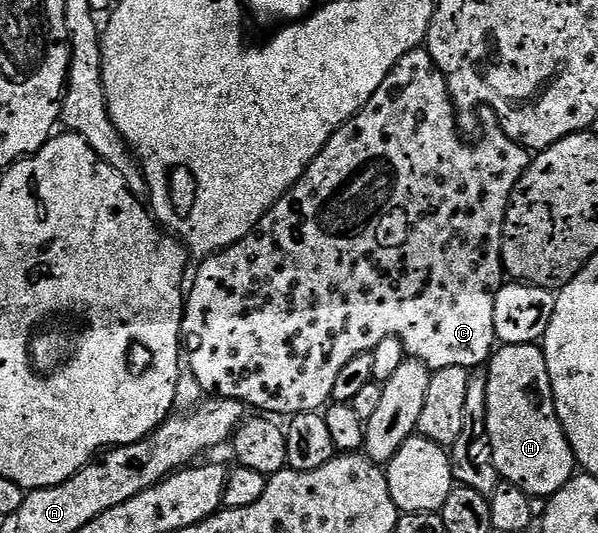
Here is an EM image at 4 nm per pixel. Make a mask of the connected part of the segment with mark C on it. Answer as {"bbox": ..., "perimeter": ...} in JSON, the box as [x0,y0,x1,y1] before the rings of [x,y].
{"bbox":[182,50,532,418],"perimeter":[[[419,50],[404,54],[404,58],[400,58],[400,62],[396,62],[396,66],[390,71],[388,78],[384,78],[384,82],[380,82],[380,90],[376,90],[376,94],[372,94],[372,98],[363,106],[361,112],[357,112],[340,130],[336,130],[336,134],[332,134],[332,138],[324,146],[324,150],[320,150],[318,157],[307,166],[306,173],[290,187],[289,192],[285,192],[268,209],[262,221],[254,228],[254,231],[246,235],[240,242],[228,246],[222,252],[214,253],[213,256],[207,256],[201,261],[202,265],[199,266],[198,273],[194,276],[194,285],[191,288],[189,285],[188,295],[184,300],[182,338],[184,341],[185,359],[186,356],[190,359],[187,360],[188,366],[196,374],[196,380],[200,382],[203,393],[207,397],[220,400],[238,400],[251,409],[258,408],[254,410],[257,410],[259,413],[273,414],[275,417],[283,416],[283,418],[289,418],[301,412],[316,412],[325,409],[331,403],[334,394],[334,383],[340,374],[340,370],[344,370],[347,362],[352,362],[352,358],[356,358],[365,352],[373,352],[376,346],[380,346],[380,342],[384,342],[384,338],[392,338],[393,336],[398,336],[402,339],[402,344],[406,347],[406,355],[409,359],[419,360],[419,362],[431,370],[447,368],[448,366],[460,366],[467,370],[478,370],[489,361],[496,348],[492,314],[496,311],[496,294],[502,289],[504,283],[502,227],[506,221],[506,211],[510,205],[510,195],[514,192],[515,186],[520,182],[520,178],[525,174],[527,168],[529,168],[532,156],[521,144],[517,144],[512,138],[508,138],[508,134],[504,134],[502,125],[498,123],[498,115],[491,108],[487,107],[481,109],[482,141],[475,148],[469,148],[458,137],[458,124],[454,121],[454,112],[456,113],[456,105],[451,97],[450,87],[446,85],[446,79],[444,79],[442,72],[436,66],[436,62],[430,57],[430,53],[425,50]]]}

